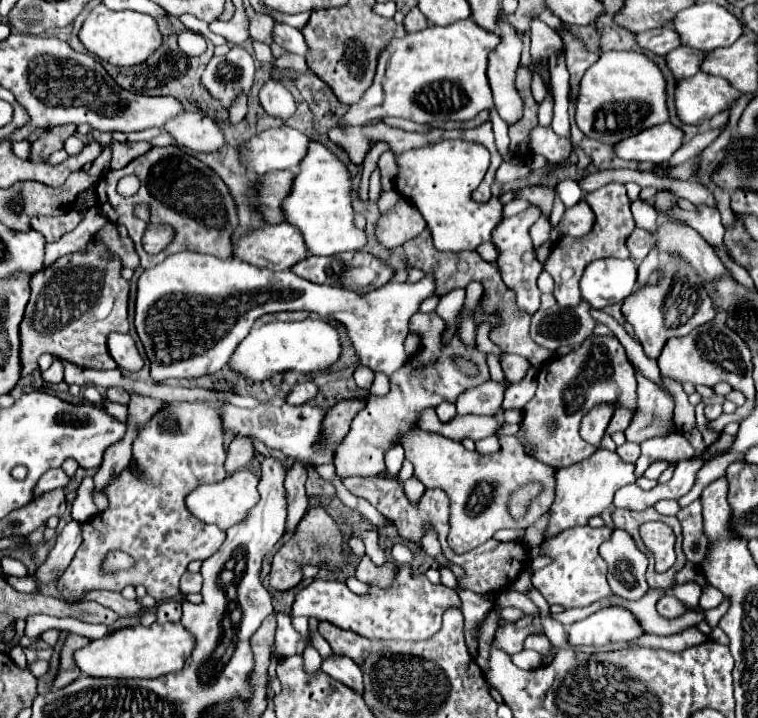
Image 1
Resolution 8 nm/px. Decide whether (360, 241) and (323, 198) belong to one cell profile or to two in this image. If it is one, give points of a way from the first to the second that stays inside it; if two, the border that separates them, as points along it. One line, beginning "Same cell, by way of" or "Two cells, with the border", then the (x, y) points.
Same cell, by way of (335, 224)

